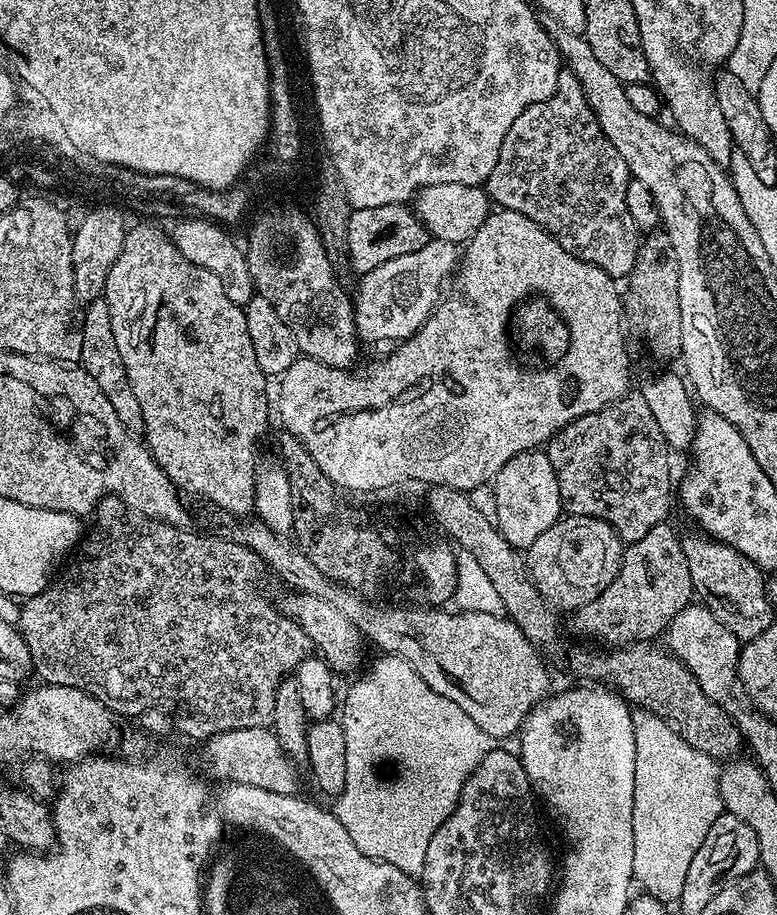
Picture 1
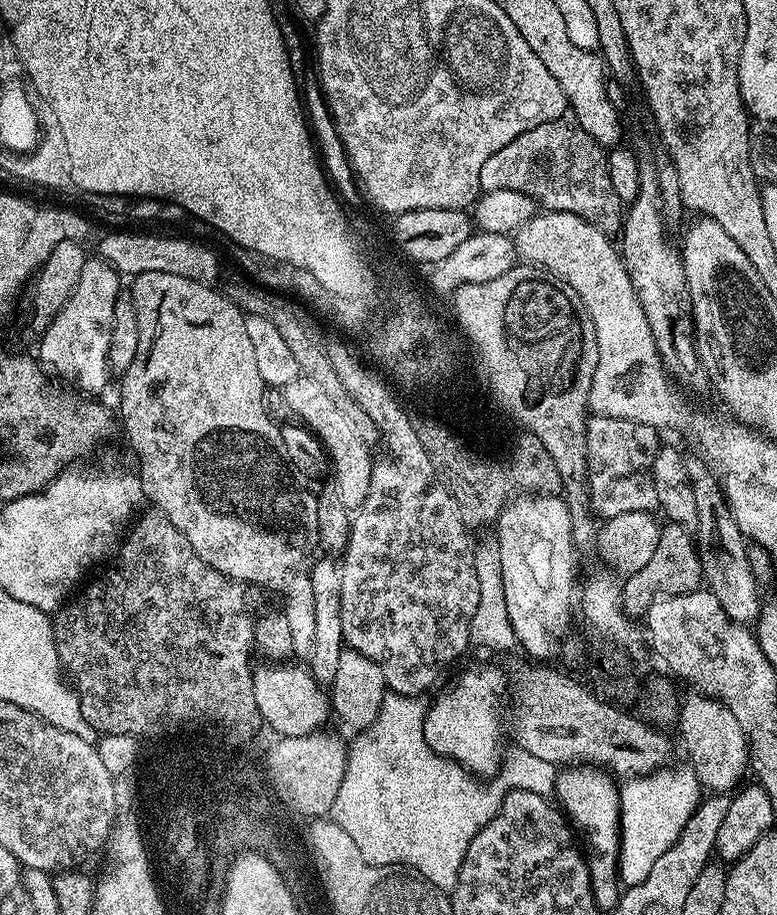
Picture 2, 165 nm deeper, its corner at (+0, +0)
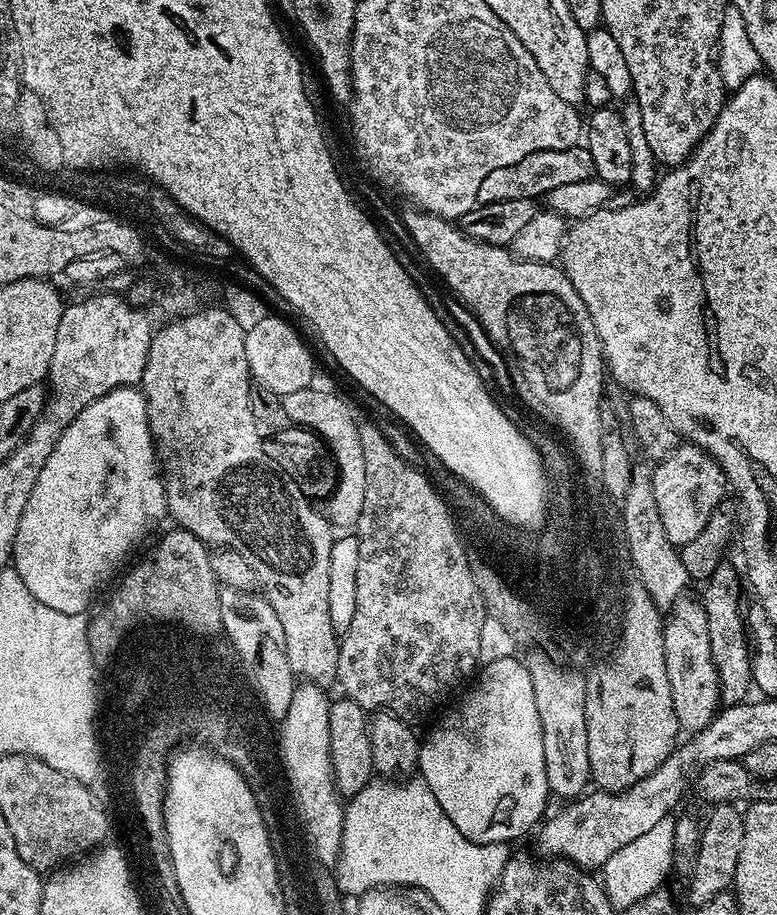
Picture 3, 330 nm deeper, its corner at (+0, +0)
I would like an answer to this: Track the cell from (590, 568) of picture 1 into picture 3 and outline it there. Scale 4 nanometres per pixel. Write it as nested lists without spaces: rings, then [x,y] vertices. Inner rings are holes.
[[[687,442],[679,443],[651,471],[651,490],[667,540],[677,548],[692,542],[704,530],[711,514],[723,503],[727,480],[721,466],[707,451]]]

